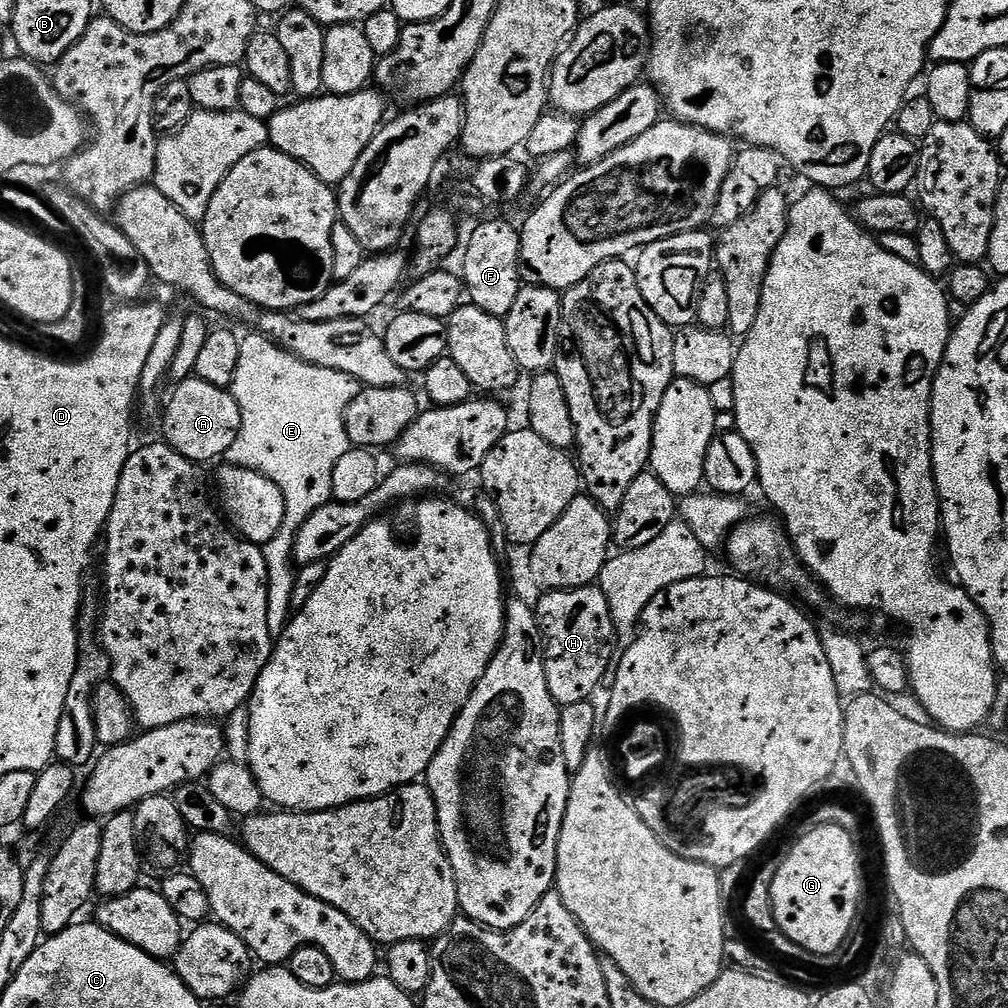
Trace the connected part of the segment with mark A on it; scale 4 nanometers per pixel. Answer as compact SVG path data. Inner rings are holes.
M195 378L181 380L175 385L172 397L167 397L162 408L164 416L163 443L169 444L178 454L182 454L197 466L205 466L211 460L227 457L230 446L240 433L242 410L227 388L210 386Z

